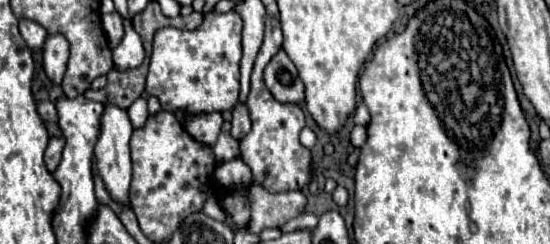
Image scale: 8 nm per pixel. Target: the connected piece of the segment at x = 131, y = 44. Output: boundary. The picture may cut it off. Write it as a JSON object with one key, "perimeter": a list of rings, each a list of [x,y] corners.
{"perimeter":[[[124,20],[124,36],[116,48],[112,48],[112,62],[116,70],[130,70],[140,66],[144,60],[144,50],[142,50],[142,40],[134,32],[132,22]]]}

